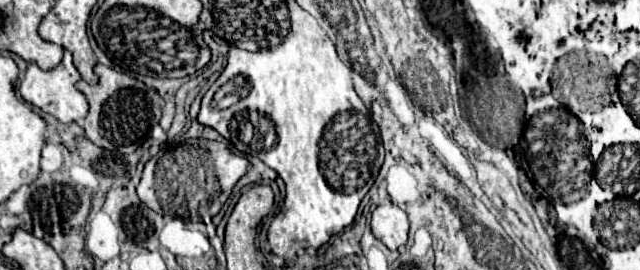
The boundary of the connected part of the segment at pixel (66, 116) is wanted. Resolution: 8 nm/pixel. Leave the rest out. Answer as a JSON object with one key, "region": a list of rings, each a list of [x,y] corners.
{"region":[[[65,51],[61,65],[57,69],[53,69],[53,71],[43,71],[35,63],[29,63],[29,67],[25,71],[25,77],[23,77],[21,85],[19,85],[19,93],[27,103],[31,103],[31,105],[39,107],[41,111],[53,115],[61,123],[65,123],[65,125],[67,123],[79,123],[81,119],[87,117],[87,111],[89,111],[85,95],[79,93],[77,87],[75,87],[75,83],[79,79],[81,79],[81,75],[79,75],[79,71],[75,69],[75,65],[71,61],[71,53]]]}

